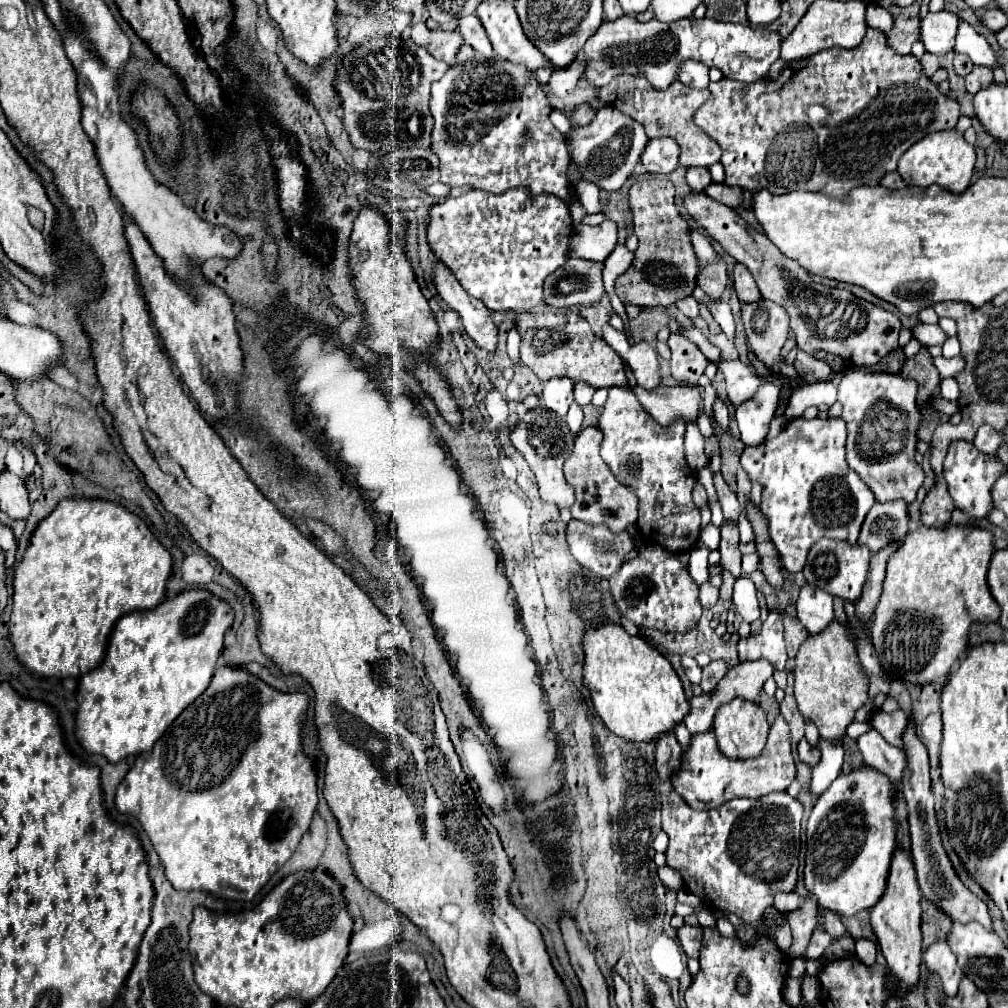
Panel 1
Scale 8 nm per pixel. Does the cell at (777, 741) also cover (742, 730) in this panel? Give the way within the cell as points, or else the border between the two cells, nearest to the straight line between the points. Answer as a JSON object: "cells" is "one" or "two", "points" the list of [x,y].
{"cells":"two","points":[[711,731],[714,731],[718,748],[724,756],[731,759],[748,759],[755,758],[762,753],[769,736],[770,724]]}

